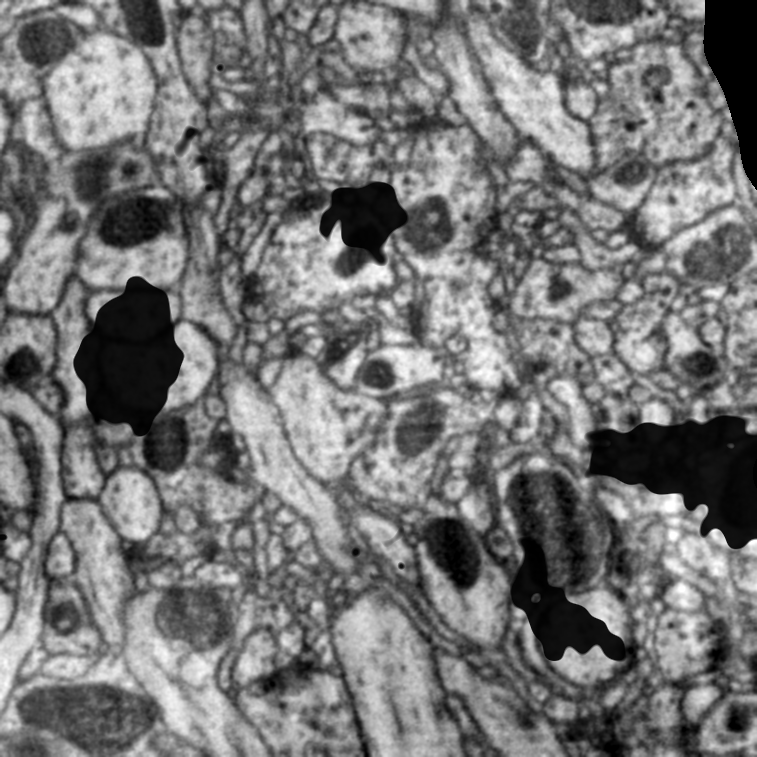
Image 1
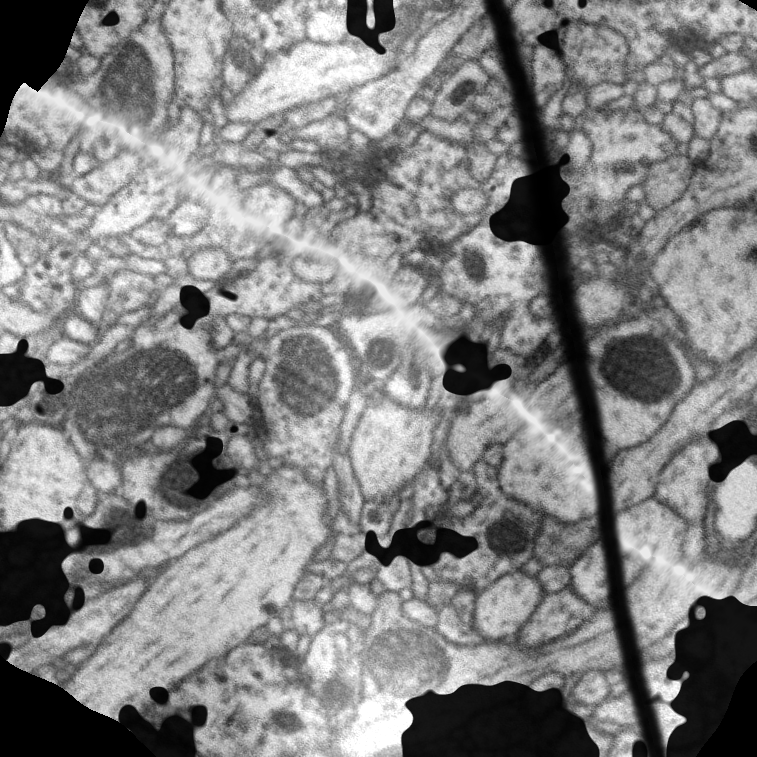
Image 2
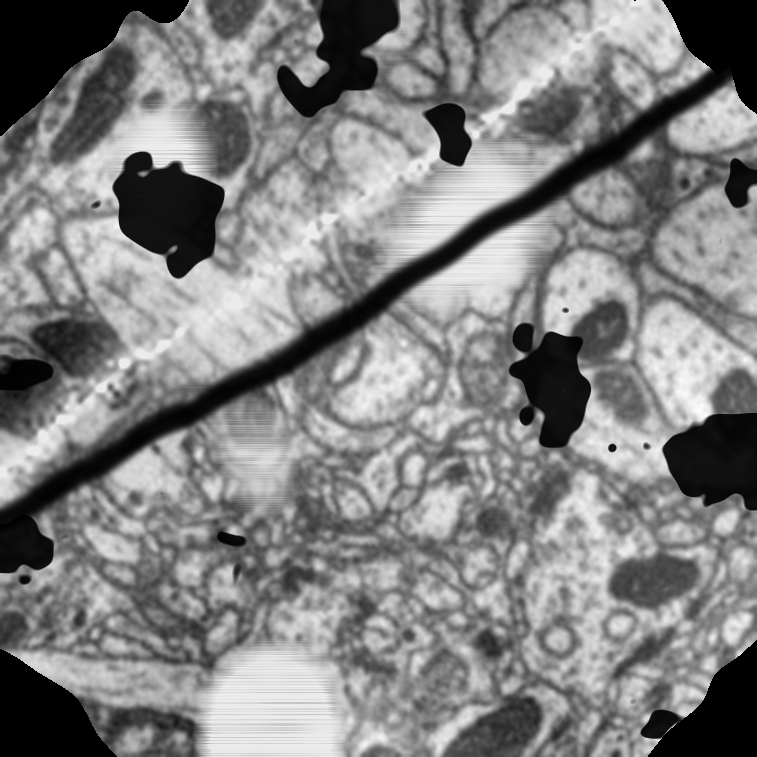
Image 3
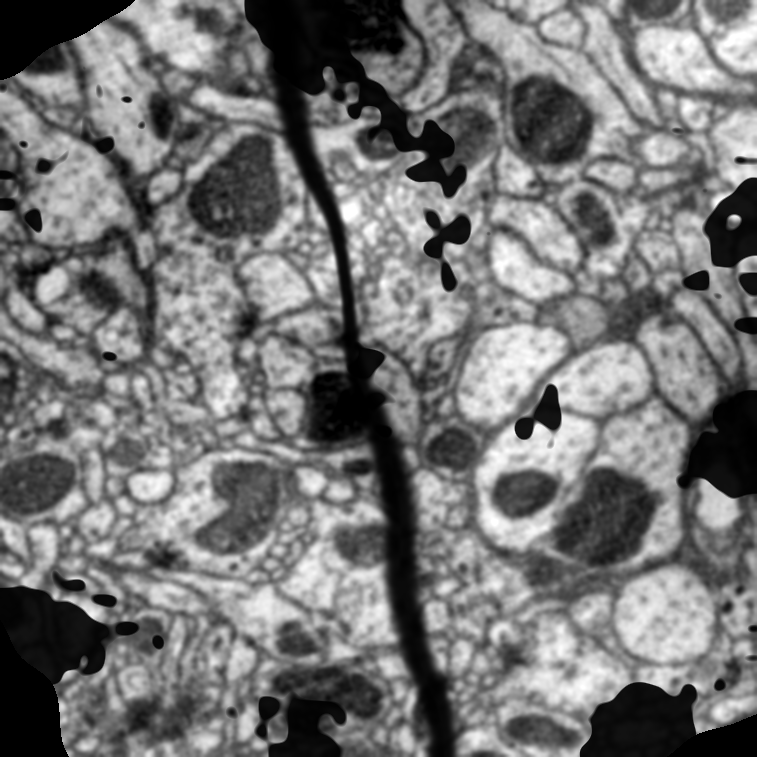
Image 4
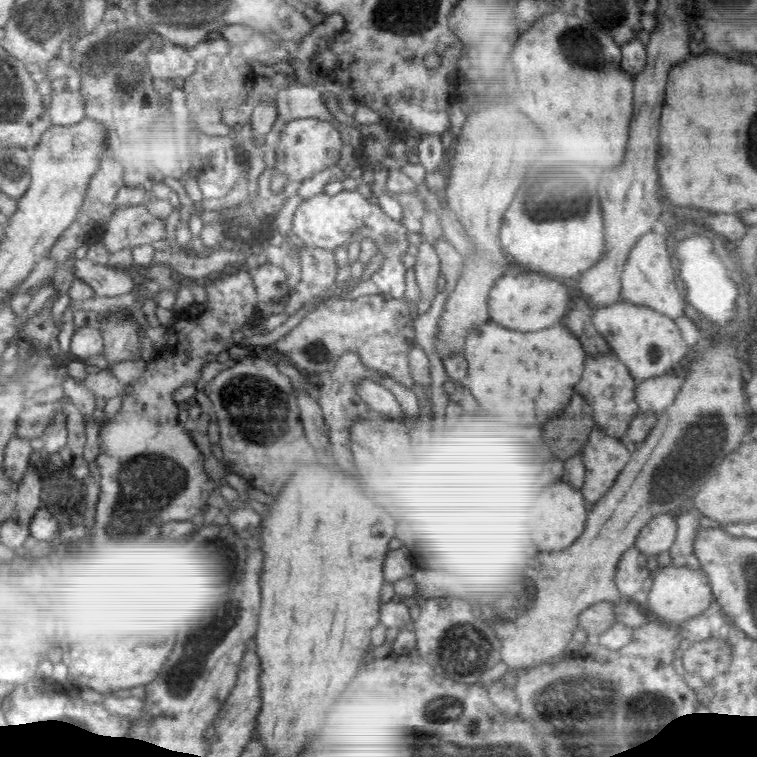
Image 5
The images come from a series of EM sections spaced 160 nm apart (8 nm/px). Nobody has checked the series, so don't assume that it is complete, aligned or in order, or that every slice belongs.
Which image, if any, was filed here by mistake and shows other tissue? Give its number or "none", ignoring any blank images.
none

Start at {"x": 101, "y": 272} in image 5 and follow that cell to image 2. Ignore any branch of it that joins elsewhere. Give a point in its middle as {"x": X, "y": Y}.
{"x": 272, "y": 209}

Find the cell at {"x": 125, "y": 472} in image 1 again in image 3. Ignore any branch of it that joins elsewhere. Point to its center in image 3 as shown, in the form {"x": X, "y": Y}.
{"x": 372, "y": 162}

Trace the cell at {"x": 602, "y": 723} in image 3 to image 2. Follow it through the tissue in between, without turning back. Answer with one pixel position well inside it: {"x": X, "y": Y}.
{"x": 546, "y": 68}

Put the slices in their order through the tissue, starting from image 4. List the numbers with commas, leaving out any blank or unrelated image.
4, 1, 2, 5, 3

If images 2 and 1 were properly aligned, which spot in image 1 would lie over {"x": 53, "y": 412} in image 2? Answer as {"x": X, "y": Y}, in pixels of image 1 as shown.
{"x": 614, "y": 570}

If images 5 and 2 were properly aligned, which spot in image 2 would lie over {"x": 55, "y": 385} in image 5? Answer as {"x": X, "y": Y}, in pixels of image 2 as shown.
{"x": 137, "y": 243}

